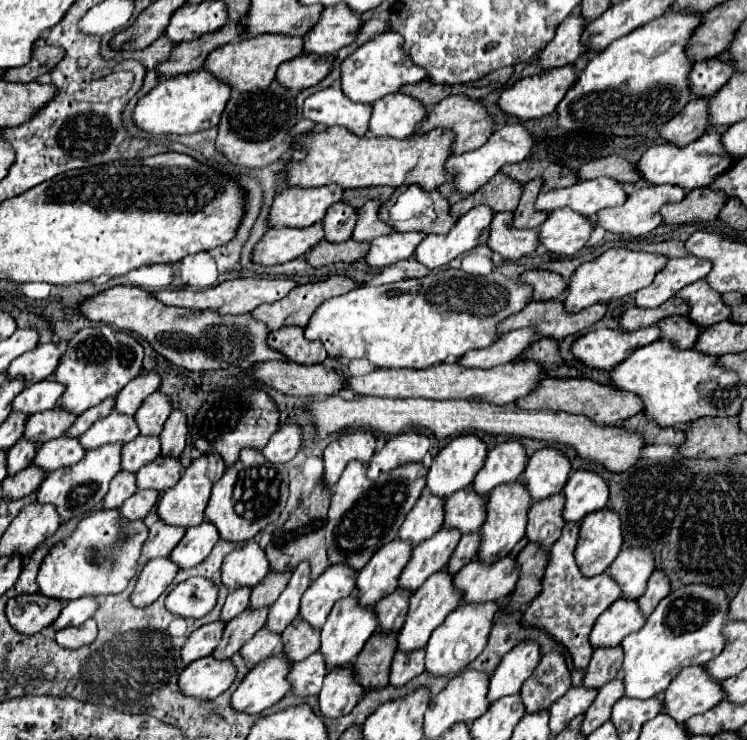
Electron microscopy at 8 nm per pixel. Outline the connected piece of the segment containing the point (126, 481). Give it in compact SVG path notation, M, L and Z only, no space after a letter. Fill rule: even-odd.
M118 472L110 482L110 490L104 498L104 508L120 508L120 504L136 492L136 474L132 472Z

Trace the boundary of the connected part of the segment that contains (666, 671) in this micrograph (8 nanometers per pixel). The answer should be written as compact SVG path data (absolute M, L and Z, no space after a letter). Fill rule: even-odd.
M688 584L662 598L646 624L622 640L624 664L620 676L624 678L626 696L642 700L658 696L684 666L706 664L716 658L726 644L722 628L726 624L728 610L730 600L720 586Z

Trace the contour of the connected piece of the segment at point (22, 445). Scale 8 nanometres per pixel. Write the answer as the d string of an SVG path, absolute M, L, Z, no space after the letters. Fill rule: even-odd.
M20 438L10 450L8 450L8 474L14 476L16 472L20 472L22 468L26 468L32 458L36 456L36 448L38 444L34 440L28 438Z

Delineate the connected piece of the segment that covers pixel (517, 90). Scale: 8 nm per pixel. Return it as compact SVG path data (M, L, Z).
M560 66L560 68L550 68L544 70L544 74L536 74L530 78L522 78L518 80L514 86L506 88L500 94L500 108L510 114L516 116L520 120L530 120L530 118L542 118L548 116L556 110L556 106L560 104L560 100L566 96L566 92L578 82L578 72L574 70L574 66Z

